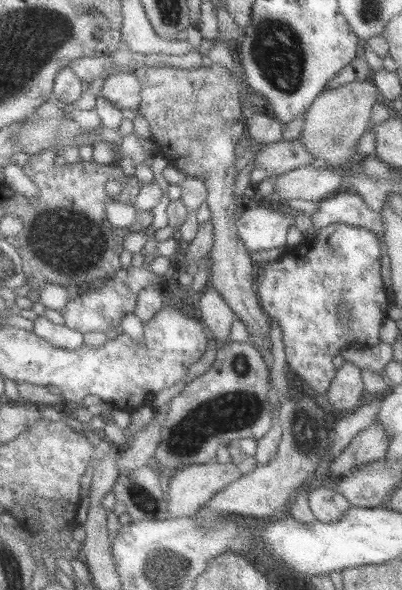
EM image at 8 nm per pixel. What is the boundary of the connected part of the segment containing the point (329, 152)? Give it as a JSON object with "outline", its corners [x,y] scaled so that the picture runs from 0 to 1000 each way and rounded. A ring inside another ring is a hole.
{"outline":[[[925,136],[881,137],[851,146],[816,146],[799,161],[774,176],[754,203],[749,220],[749,242],[776,261],[779,268],[806,271],[823,285],[868,286],[871,281],[891,275],[888,247],[896,236],[910,227],[920,210],[925,210],[925,186],[930,176],[945,173],[948,163],[935,142]]]}

